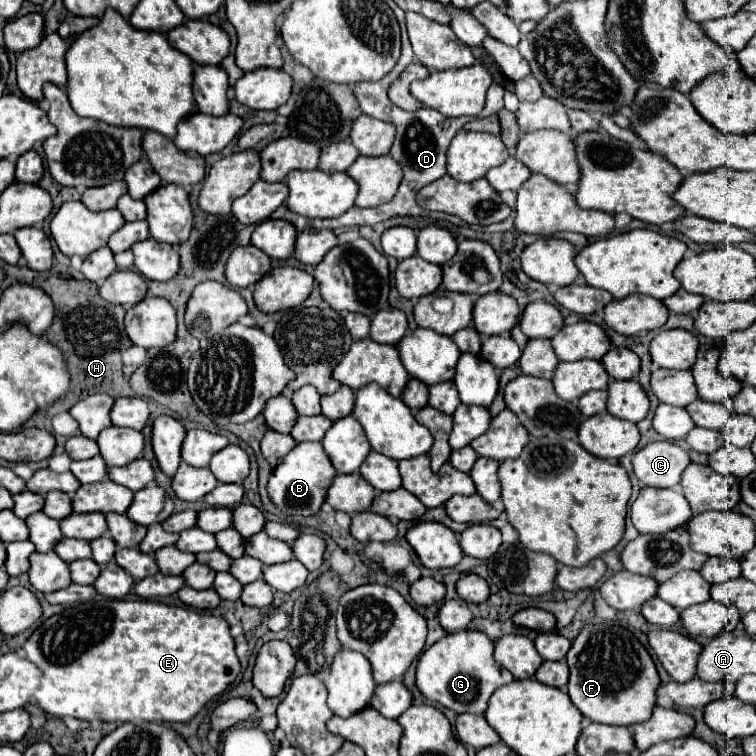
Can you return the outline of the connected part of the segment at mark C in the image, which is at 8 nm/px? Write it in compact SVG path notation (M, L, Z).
M669 441L649 443L633 455L635 475L647 487L677 487L689 463L689 453Z

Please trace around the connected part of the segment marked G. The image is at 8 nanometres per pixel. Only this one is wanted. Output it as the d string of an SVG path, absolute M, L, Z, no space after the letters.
M459 631L433 643L417 661L417 687L429 699L455 713L485 713L493 691L513 675L495 663L493 641L481 631Z

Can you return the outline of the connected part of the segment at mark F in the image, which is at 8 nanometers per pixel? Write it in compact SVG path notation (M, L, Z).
M611 621L587 625L575 637L565 661L571 671L567 683L569 697L591 721L635 725L651 717L655 707L655 691L661 679L651 655L629 629Z

